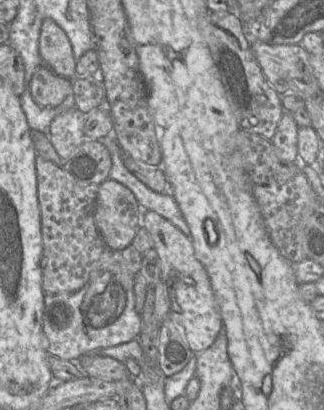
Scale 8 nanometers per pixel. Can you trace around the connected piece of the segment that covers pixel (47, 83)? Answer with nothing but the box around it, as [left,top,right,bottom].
[29,65,72,108]

